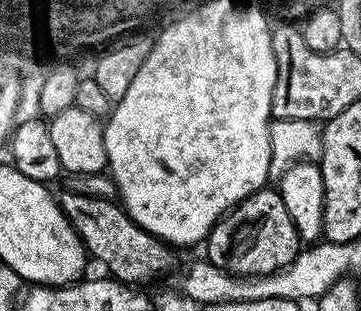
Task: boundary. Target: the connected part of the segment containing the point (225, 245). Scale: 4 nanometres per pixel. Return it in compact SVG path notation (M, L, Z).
M265 187L242 199L229 209L206 238L206 259L214 267L239 277L261 277L285 269L302 248L294 219L282 203L282 195L275 188Z

